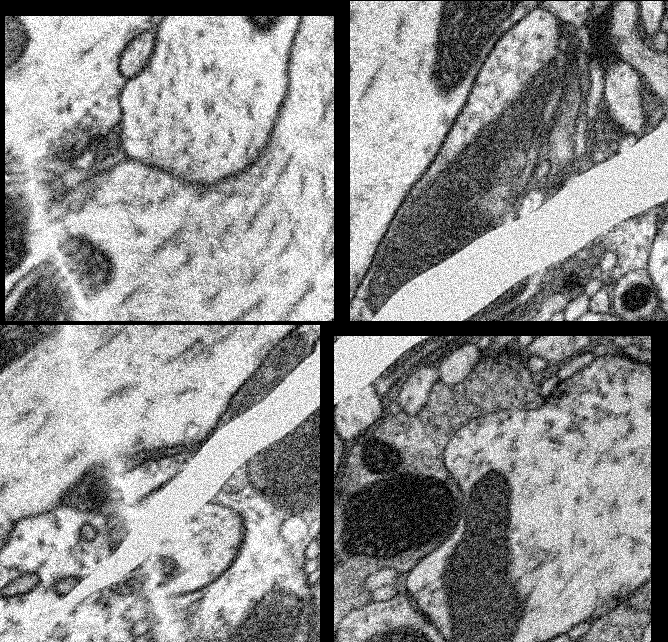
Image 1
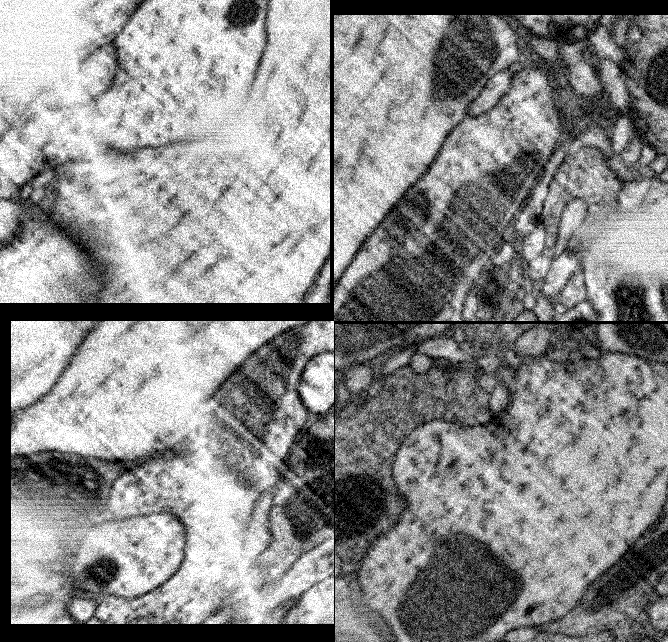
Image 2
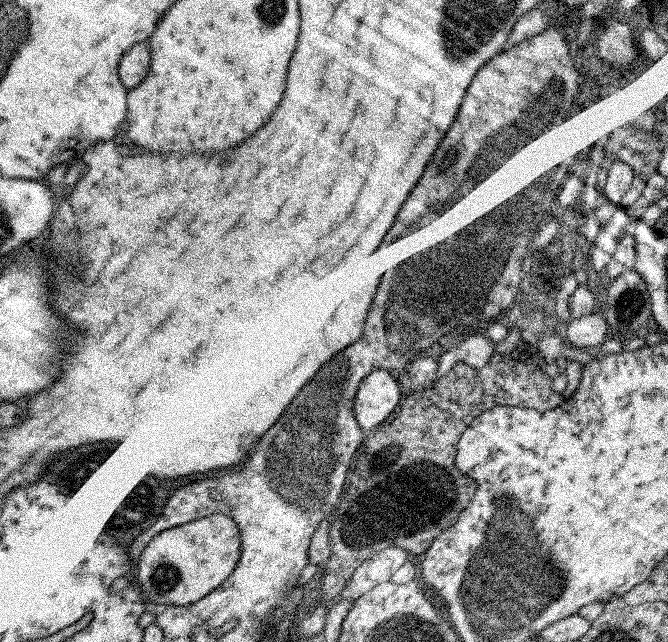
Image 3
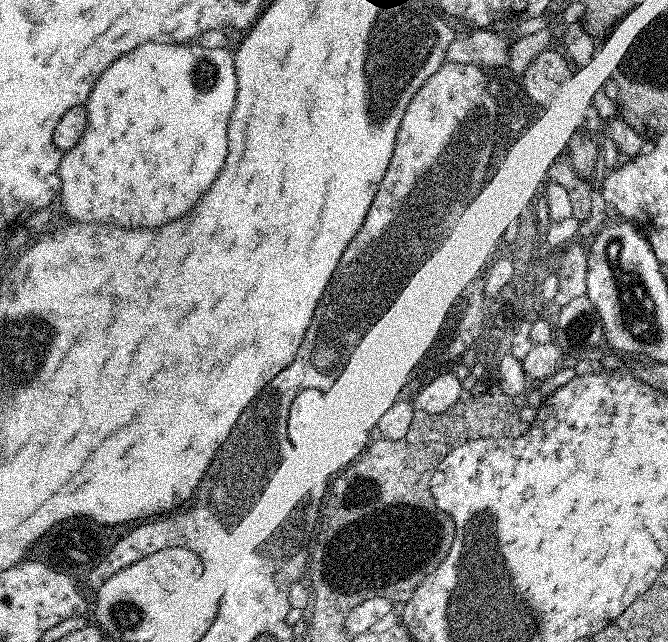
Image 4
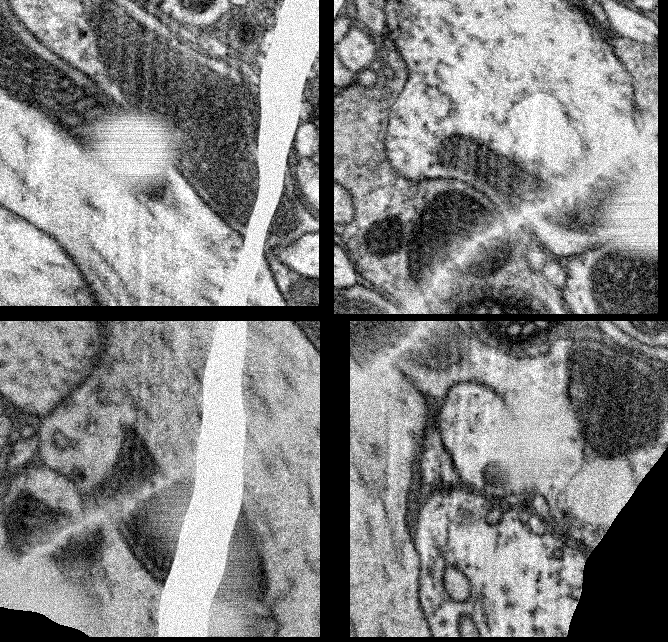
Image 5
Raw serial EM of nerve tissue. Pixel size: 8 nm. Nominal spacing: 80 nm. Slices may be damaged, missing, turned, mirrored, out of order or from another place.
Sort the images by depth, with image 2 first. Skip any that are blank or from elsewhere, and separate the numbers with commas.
2, 3, 4, 1, 5

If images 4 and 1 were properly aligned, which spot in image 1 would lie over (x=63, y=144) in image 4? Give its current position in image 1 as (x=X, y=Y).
(x=125, y=73)

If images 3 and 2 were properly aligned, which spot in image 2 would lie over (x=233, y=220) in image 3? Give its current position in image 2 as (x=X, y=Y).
(x=195, y=225)

